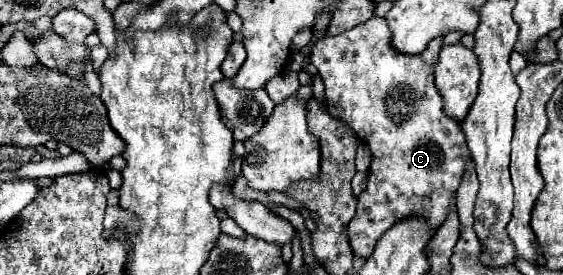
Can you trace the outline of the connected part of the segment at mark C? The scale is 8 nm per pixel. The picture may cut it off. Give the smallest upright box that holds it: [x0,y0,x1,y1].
[311,17,469,259]

